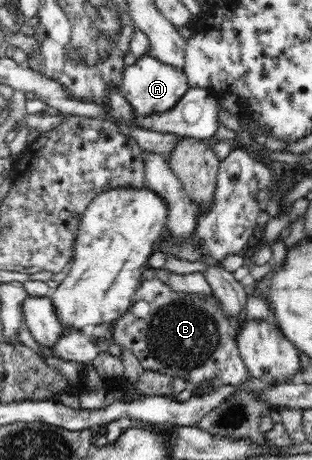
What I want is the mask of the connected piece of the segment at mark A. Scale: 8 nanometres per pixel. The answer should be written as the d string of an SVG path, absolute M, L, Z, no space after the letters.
M148 50L132 65L125 66L118 89L133 110L143 115L172 108L188 87L188 77L183 69L159 61Z

